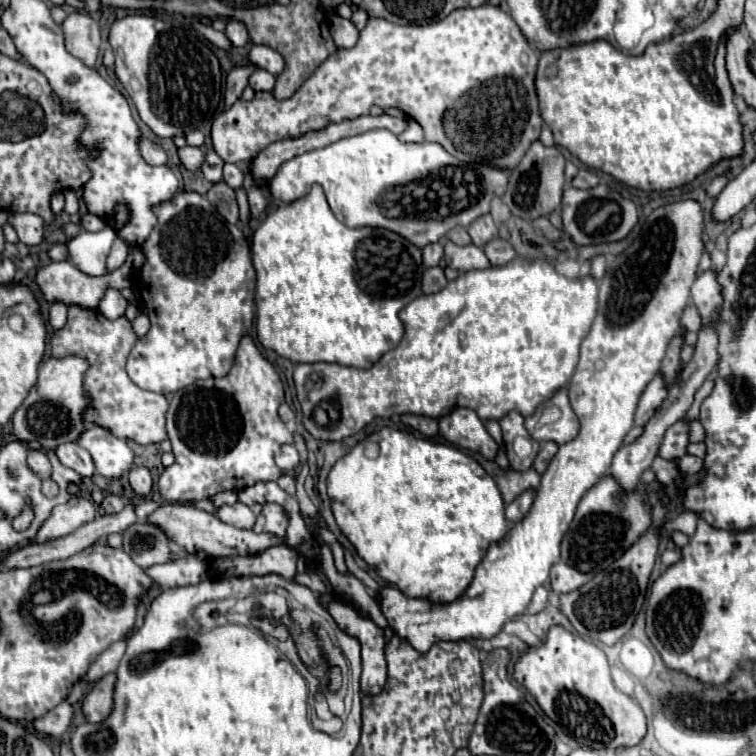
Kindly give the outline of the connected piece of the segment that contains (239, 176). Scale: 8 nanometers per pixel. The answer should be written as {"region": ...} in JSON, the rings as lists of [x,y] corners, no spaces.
{"region":[[[228,163],[224,165],[223,180],[229,187],[231,187],[231,189],[239,189],[239,187],[243,187],[243,179],[245,179],[245,173],[243,173],[241,167]]]}

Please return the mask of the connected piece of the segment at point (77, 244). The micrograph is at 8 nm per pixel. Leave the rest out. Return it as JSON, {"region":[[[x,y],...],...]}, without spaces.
{"region":[[[105,227],[99,233],[81,231],[77,237],[73,237],[67,243],[69,261],[85,275],[97,277],[108,273],[106,259],[113,239],[115,239],[115,231],[109,227]]]}

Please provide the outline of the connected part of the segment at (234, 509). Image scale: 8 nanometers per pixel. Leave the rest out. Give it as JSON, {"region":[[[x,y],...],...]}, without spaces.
{"region":[[[237,501],[235,505],[221,505],[215,511],[215,517],[219,517],[223,523],[229,523],[237,529],[251,529],[255,521],[255,515],[251,513],[251,509],[241,501]]]}

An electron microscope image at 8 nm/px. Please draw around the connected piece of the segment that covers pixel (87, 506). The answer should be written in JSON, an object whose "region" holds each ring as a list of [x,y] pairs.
{"region":[[[75,497],[65,505],[57,505],[51,513],[51,517],[41,525],[37,533],[37,543],[45,543],[51,539],[59,539],[63,535],[73,533],[83,523],[93,521],[97,515],[97,507],[87,497]]]}

